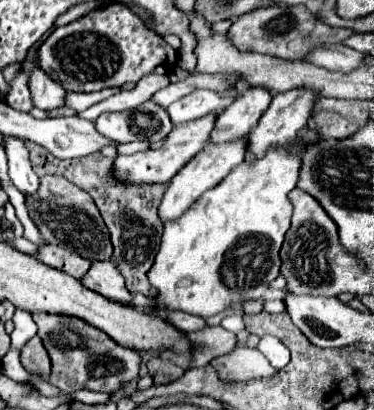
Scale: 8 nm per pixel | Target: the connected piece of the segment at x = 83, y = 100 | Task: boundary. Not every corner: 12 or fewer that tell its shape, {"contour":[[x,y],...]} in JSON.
{"contour":[[121,88],[91,92],[67,92],[69,108],[79,114],[89,106],[121,92]]}

